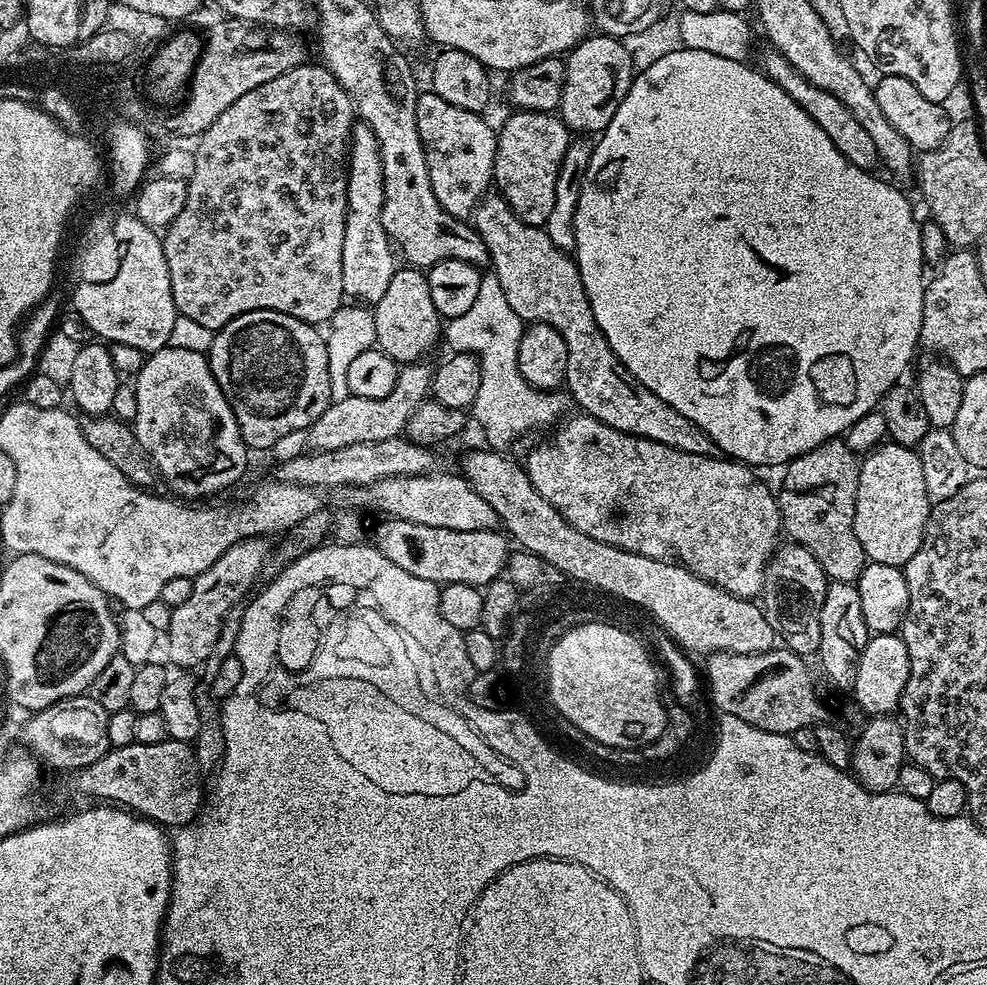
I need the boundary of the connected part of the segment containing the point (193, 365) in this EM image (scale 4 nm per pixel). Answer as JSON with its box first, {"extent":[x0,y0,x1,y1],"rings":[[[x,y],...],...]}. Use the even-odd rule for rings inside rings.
{"extent":[134,348,250,502],"rings":[[[160,348],[151,353],[136,376],[136,420],[134,431],[142,450],[148,452],[157,473],[176,480],[175,495],[196,502],[199,496],[212,496],[236,484],[248,468],[250,449],[245,444],[238,422],[214,378],[208,357],[203,352]]]}

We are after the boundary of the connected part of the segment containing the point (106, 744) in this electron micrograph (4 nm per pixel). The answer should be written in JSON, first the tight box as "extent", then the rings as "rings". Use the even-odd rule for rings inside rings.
{"extent":[26,694,112,770],"rings":[[[91,694],[71,696],[46,706],[41,712],[34,712],[27,723],[26,740],[36,746],[33,754],[41,765],[48,767],[49,764],[52,768],[63,770],[90,766],[90,762],[98,762],[98,758],[112,747],[110,734],[106,731],[108,713],[94,702]]]}

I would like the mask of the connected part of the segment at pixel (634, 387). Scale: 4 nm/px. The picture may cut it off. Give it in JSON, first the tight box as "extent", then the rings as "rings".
{"extent":[474,194,717,455],"rings":[[[489,194],[480,201],[474,213],[474,227],[488,251],[491,275],[496,276],[498,282],[502,282],[502,290],[506,290],[506,302],[510,302],[514,314],[518,314],[522,322],[554,326],[554,330],[562,334],[562,342],[566,342],[568,355],[564,384],[566,389],[568,388],[567,395],[576,399],[576,404],[580,407],[577,409],[581,413],[593,416],[598,422],[614,430],[645,436],[647,440],[662,442],[674,450],[686,450],[686,454],[717,455],[716,443],[712,441],[710,434],[706,434],[694,422],[690,422],[690,418],[678,414],[674,406],[662,402],[658,394],[646,390],[646,386],[642,386],[642,382],[635,380],[630,370],[622,366],[614,350],[610,350],[610,342],[606,342],[602,330],[598,330],[598,322],[594,322],[594,310],[590,310],[590,302],[586,298],[586,290],[582,286],[575,259],[569,253],[558,250],[558,246],[554,246],[554,242],[550,242],[550,238],[544,233],[543,227],[522,222],[522,218],[514,214],[514,210],[499,194]]]}

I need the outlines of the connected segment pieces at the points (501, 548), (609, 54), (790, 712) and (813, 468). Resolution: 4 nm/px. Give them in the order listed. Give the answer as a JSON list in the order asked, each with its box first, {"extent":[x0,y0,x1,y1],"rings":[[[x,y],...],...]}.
[{"extent":[372,518,510,586],"rings":[[[384,518],[372,532],[372,540],[376,543],[375,551],[379,555],[390,558],[394,566],[402,566],[410,574],[418,578],[426,578],[426,582],[434,582],[438,586],[446,584],[474,584],[487,586],[505,571],[506,561],[510,555],[510,540],[503,531],[493,530],[442,530],[442,526],[422,526],[418,522],[406,522],[395,518]]]},{"extent":[558,34,634,134],"rings":[[[592,34],[580,41],[571,52],[567,53],[564,69],[566,70],[566,82],[562,86],[560,95],[560,106],[558,115],[564,125],[576,134],[599,134],[606,126],[610,126],[610,118],[618,110],[622,98],[630,90],[634,79],[634,67],[632,68],[632,56],[623,39],[606,36],[603,34]]]},{"extent":[706,646,828,736],"rings":[[[777,646],[768,652],[755,652],[754,654],[734,654],[733,652],[714,652],[707,657],[708,678],[706,674],[706,688],[710,693],[710,700],[723,715],[742,718],[742,722],[750,722],[758,730],[766,730],[774,734],[792,736],[803,728],[811,729],[813,726],[827,721],[828,708],[816,689],[816,680],[808,669],[809,661],[789,648]]]},{"extent":[778,439,866,584],"rings":[[[843,439],[828,440],[822,446],[818,446],[814,450],[810,450],[806,454],[802,454],[798,458],[794,458],[783,469],[784,485],[781,486],[780,492],[778,488],[778,503],[780,505],[780,522],[783,531],[788,532],[787,539],[802,545],[806,550],[810,550],[810,554],[814,554],[814,558],[818,558],[818,564],[822,566],[822,570],[827,574],[829,581],[846,582],[847,584],[855,584],[860,579],[862,570],[866,563],[866,557],[862,550],[862,542],[858,542],[858,534],[854,534],[854,510],[856,509],[856,495],[858,494],[858,482],[860,481],[860,460],[857,453],[850,450],[850,446]]]}]

